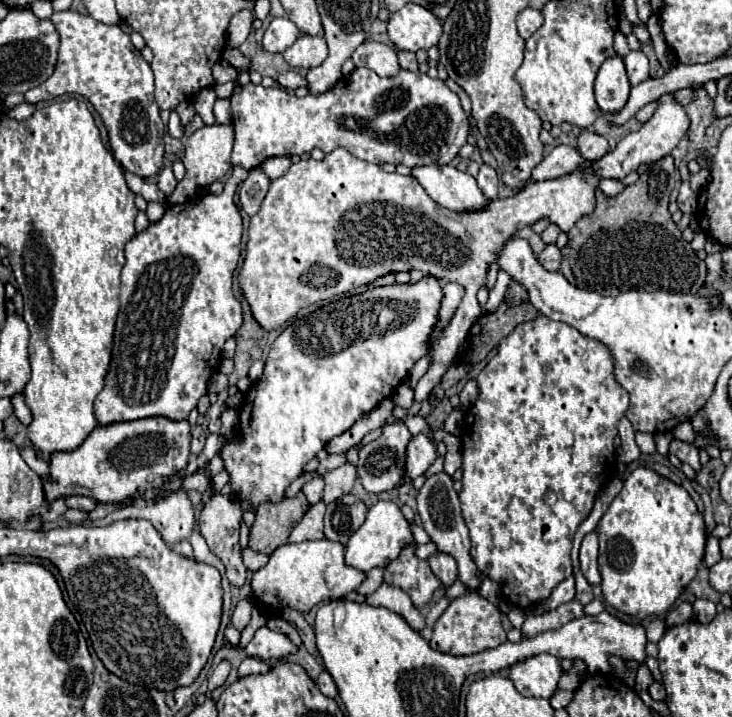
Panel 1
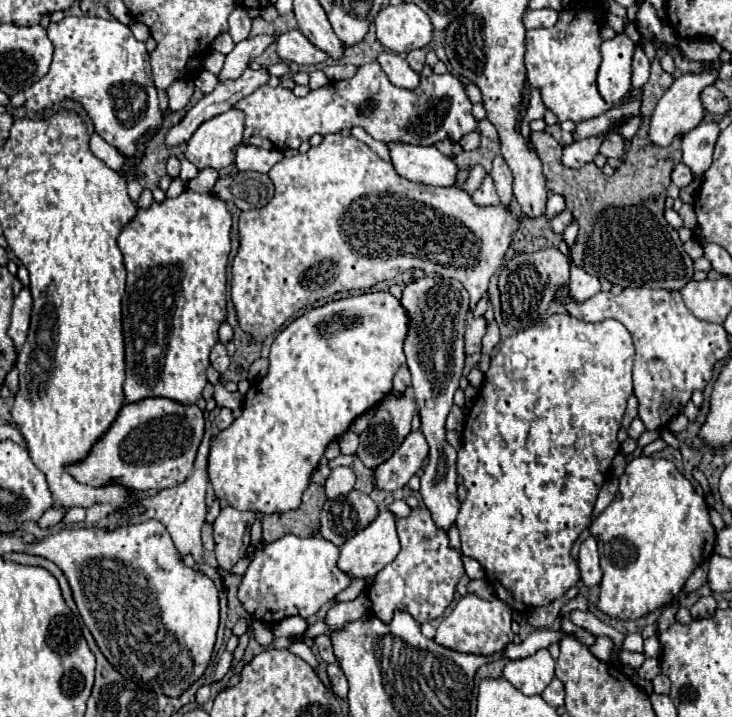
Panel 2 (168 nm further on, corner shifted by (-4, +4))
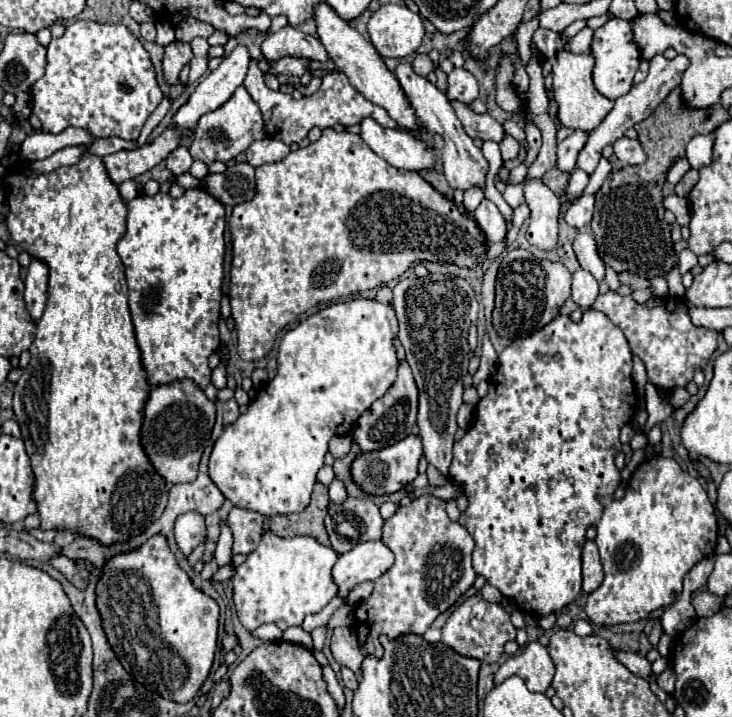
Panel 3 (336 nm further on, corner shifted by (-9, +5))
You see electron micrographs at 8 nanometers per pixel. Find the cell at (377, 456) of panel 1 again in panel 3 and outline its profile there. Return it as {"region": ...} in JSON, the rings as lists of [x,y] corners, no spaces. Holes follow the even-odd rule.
{"region":[[[399,361],[397,381],[391,385],[391,389],[381,399],[377,399],[357,419],[355,427],[351,429],[351,439],[355,439],[355,443],[359,445],[359,449],[363,453],[373,451],[373,449],[383,449],[385,445],[393,445],[393,443],[405,439],[407,435],[411,435],[415,417],[417,417],[417,385],[415,385],[415,379],[411,375],[407,361]]]}

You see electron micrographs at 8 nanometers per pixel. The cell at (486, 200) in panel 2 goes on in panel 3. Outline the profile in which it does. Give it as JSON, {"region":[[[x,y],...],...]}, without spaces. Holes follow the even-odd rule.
{"region":[[[483,199],[483,203],[475,209],[473,217],[475,217],[477,227],[485,233],[485,245],[487,245],[487,247],[491,247],[493,243],[497,243],[497,241],[501,241],[501,239],[505,237],[505,233],[507,233],[507,223],[505,223],[505,219],[501,217],[499,209],[497,209],[491,201]]]}

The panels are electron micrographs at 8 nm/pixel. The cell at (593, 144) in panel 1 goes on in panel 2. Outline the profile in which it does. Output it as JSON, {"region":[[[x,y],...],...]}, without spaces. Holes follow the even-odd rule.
{"region":[[[608,132],[602,140],[600,146],[600,154],[606,158],[622,158],[624,154],[624,140],[618,132]]]}

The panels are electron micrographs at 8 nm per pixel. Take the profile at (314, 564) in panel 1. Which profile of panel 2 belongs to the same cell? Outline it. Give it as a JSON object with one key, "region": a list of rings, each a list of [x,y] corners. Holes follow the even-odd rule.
{"region":[[[286,534],[280,540],[266,544],[264,550],[254,556],[238,588],[238,598],[254,620],[272,626],[288,616],[312,616],[352,582],[352,576],[338,568],[338,556],[340,548],[320,534],[308,538]]]}

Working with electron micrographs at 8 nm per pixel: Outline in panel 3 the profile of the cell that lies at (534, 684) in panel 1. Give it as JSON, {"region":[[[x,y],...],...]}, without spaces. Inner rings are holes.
{"region":[[[533,641],[527,647],[523,647],[519,653],[511,655],[495,673],[493,681],[495,685],[499,685],[501,681],[505,681],[511,675],[519,675],[529,691],[535,693],[545,693],[547,687],[553,681],[553,673],[555,673],[555,665],[547,653],[547,649]]]}

